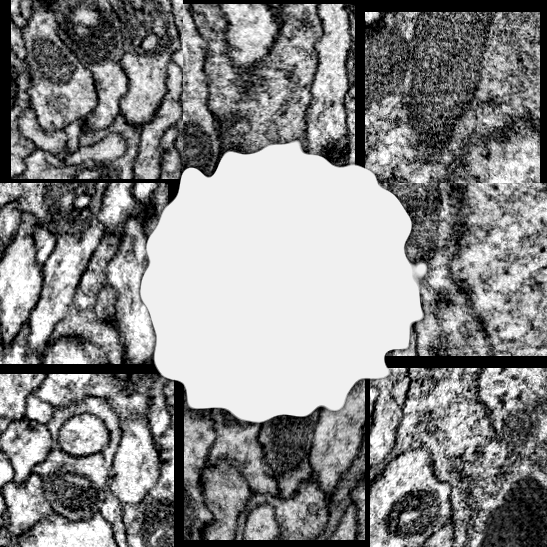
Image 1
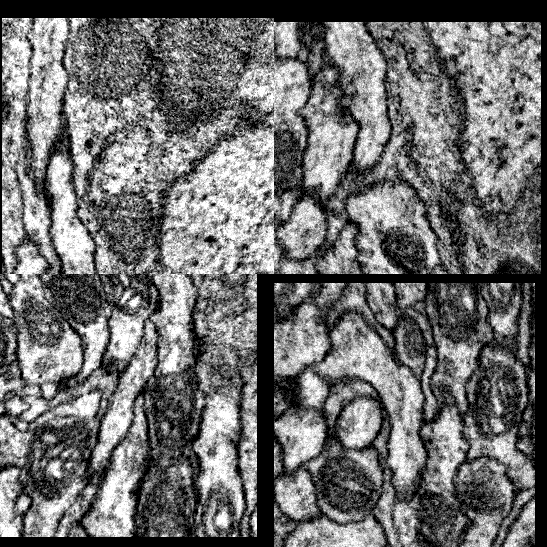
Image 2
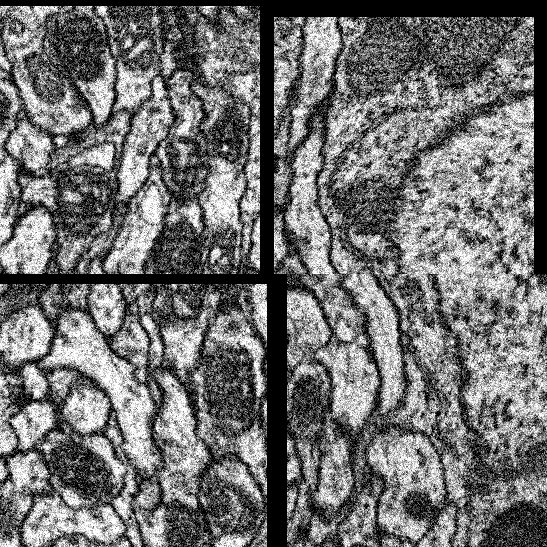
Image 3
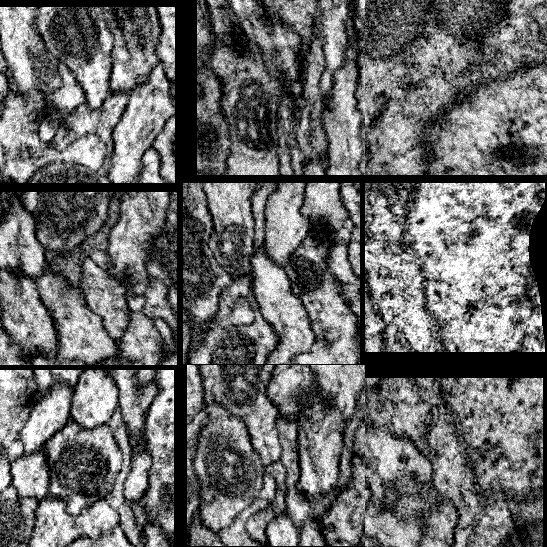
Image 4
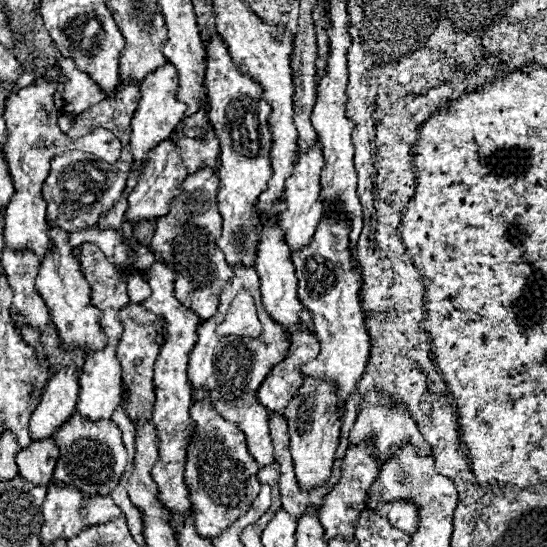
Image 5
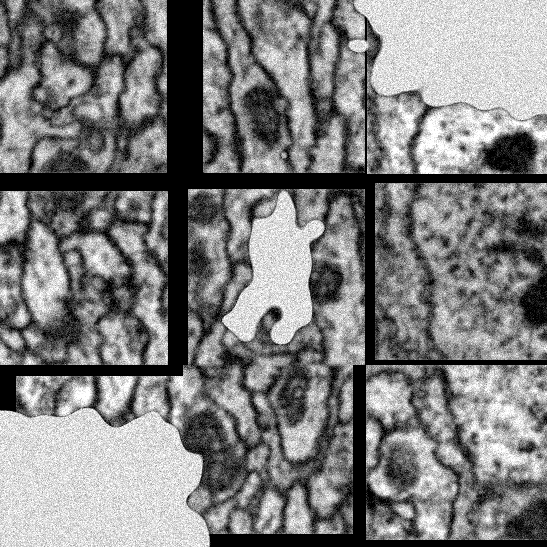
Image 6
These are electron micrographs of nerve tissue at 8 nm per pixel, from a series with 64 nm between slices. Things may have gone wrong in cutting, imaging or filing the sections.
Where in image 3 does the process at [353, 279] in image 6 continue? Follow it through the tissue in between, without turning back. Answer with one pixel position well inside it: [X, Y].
[355, 377]

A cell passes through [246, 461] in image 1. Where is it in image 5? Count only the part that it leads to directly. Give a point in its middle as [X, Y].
[231, 369]

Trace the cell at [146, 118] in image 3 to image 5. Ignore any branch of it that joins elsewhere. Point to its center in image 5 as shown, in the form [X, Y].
[159, 112]

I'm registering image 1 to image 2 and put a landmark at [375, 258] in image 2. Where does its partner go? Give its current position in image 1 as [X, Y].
[379, 532]

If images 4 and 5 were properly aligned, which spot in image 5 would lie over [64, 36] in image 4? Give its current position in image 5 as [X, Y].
[74, 38]

